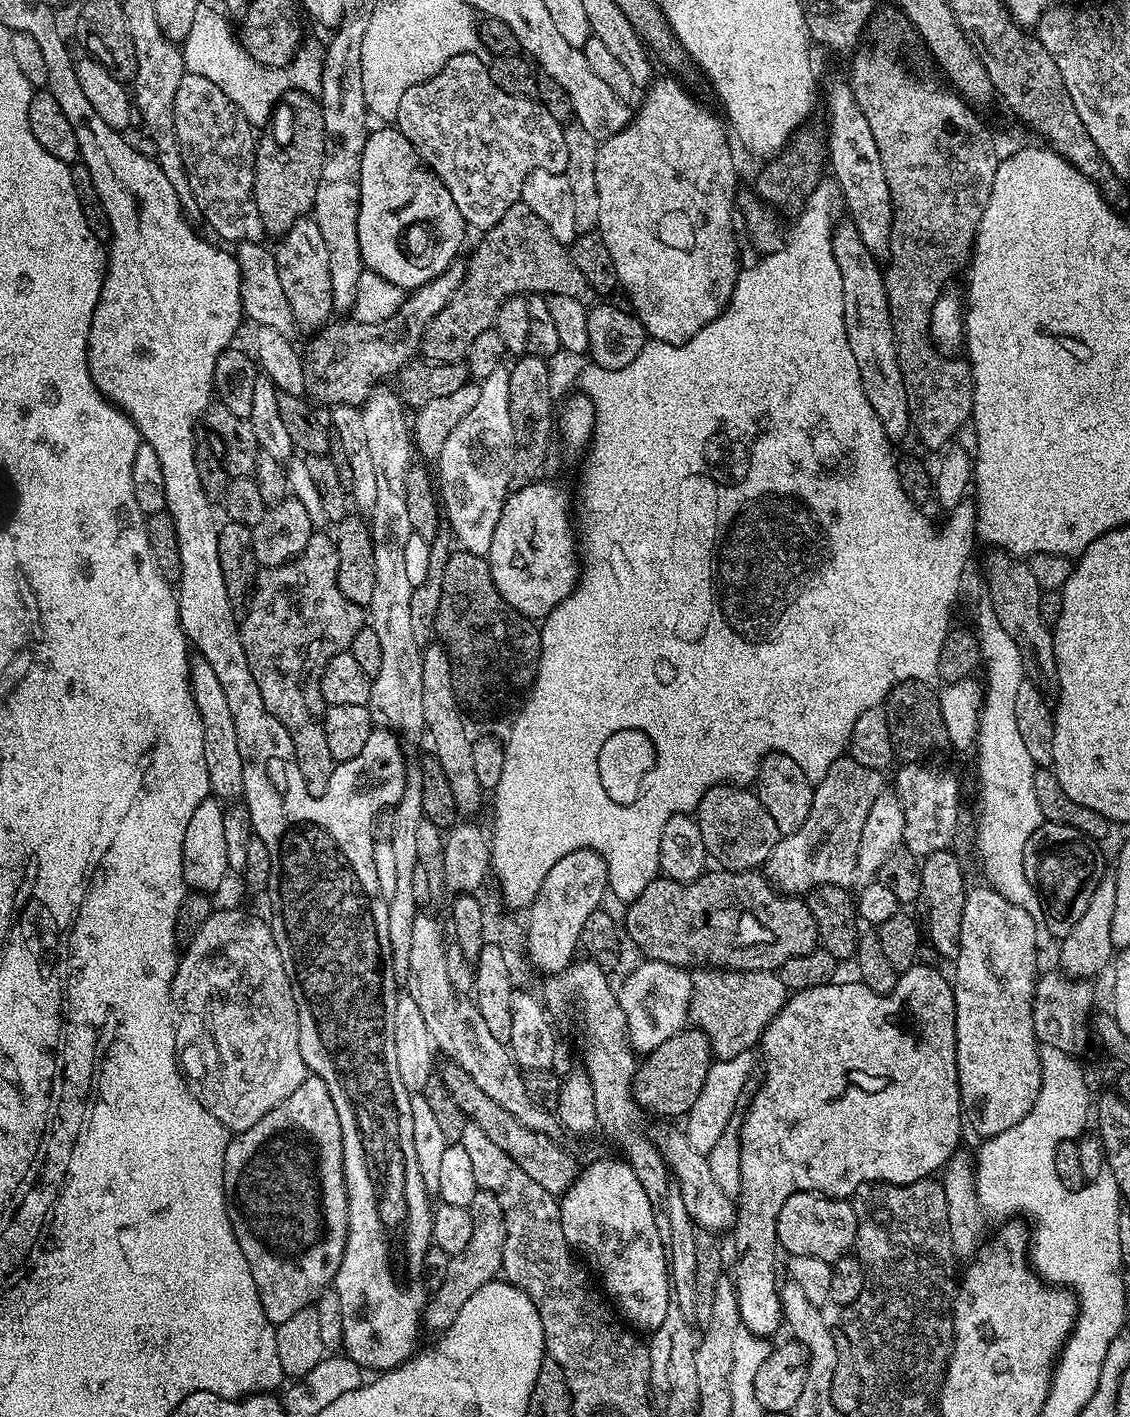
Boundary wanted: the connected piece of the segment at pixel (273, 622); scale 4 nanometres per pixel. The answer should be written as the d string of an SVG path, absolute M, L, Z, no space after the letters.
M324 530L313 531L310 542L306 542L306 546L291 560L273 568L261 567L257 571L256 582L248 600L248 613L238 624L246 662L250 662L250 674L254 674L254 682L258 682L258 694L262 694L264 709L278 718L282 726L286 726L286 734L290 734L290 742L294 742L298 770L311 796L322 795L326 786L330 786L330 778L338 763L330 754L330 745L326 743L326 705L320 689L322 670L326 662L334 658L334 654L351 649L354 634L358 634L358 630L366 624L365 609L359 604L351 604L346 594L338 590L336 541L329 533L327 536L320 531Z

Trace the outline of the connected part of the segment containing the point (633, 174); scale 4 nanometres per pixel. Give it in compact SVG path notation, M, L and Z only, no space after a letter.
M657 79L648 90L650 92L640 112L638 108L621 132L615 132L610 139L600 144L594 178L598 178L598 231L606 242L606 250L610 250L610 258L614 258L619 287L628 291L627 303L631 311L642 322L645 333L651 339L678 345L694 338L694 334L701 332L706 325L723 314L728 303L732 301L736 277L742 271L742 263L740 264L739 258L736 257L736 228L732 225L732 211L736 208L736 160L732 157L731 146L728 145L729 133L726 131L725 121L718 120L712 113L696 104L691 94L678 81L659 80Z

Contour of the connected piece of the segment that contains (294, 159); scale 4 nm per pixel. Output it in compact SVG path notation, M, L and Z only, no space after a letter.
M293 90L284 95L282 104L283 107L288 107L285 108L286 115L292 123L290 138L284 141L268 134L265 140L263 137L259 141L252 191L252 197L258 206L258 218L262 218L265 233L269 237L277 238L283 238L299 220L305 219L311 213L326 154L324 109L318 103L317 97Z

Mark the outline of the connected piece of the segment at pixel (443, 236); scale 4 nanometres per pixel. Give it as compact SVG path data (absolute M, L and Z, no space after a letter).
M389 126L389 128L380 128L369 131L368 141L366 142L366 150L362 154L362 170L360 171L360 214L359 214L359 242L362 250L362 258L364 259L365 269L375 272L394 284L399 285L403 290L423 289L431 280L442 275L448 267L457 259L456 256L460 252L460 247L464 244L464 231L466 225L462 214L458 210L458 206L454 202L454 198L450 194L448 187L440 180L438 173L432 171L427 164L424 163L423 156L416 151L416 148L403 136L399 128Z

